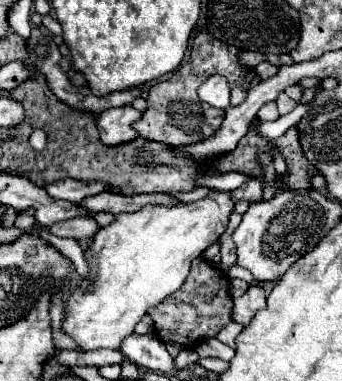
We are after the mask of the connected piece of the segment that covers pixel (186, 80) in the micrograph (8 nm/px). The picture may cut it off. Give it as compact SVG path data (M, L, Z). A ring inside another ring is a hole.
M199 33L193 39L193 47L191 47L191 59L183 65L183 69L175 71L167 81L157 83L151 93L149 93L149 107L143 113L143 117L133 123L133 129L149 141L161 141L169 147L187 147L193 145L197 141L203 141L207 137L211 137L217 127L221 125L225 111L211 107L209 103L203 103L197 97L197 87L207 81L207 77L219 73L225 75L229 79L229 87L231 87L231 105L241 105L245 101L247 89L243 87L245 75L249 73L249 67L237 61L239 49L227 43L221 43L219 39L215 39L209 33Z

